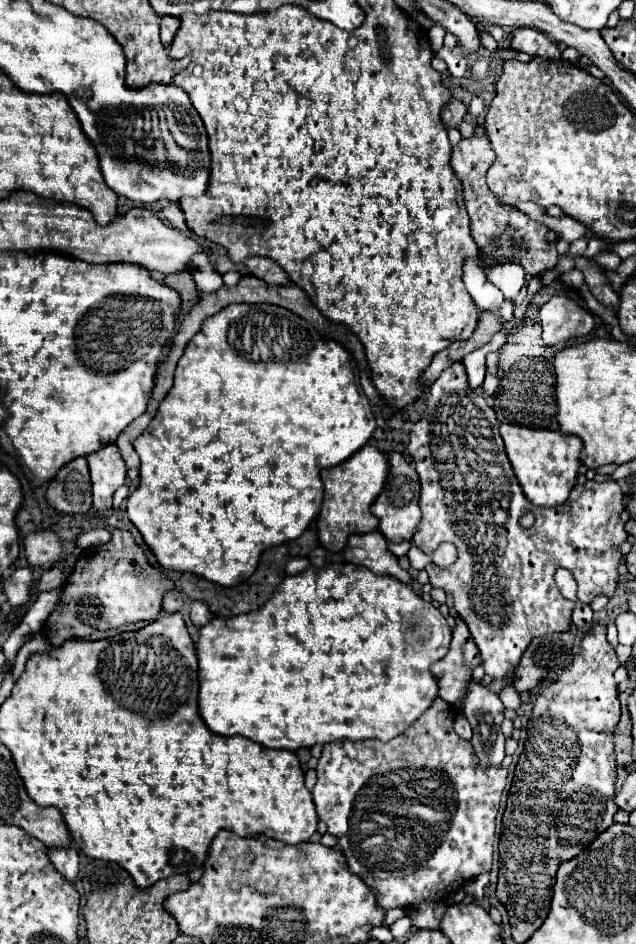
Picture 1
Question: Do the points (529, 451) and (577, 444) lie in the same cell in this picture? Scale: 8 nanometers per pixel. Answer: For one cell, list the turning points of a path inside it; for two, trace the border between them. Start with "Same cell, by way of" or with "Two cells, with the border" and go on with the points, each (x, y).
Same cell, by way of (529, 446), (563, 439)

